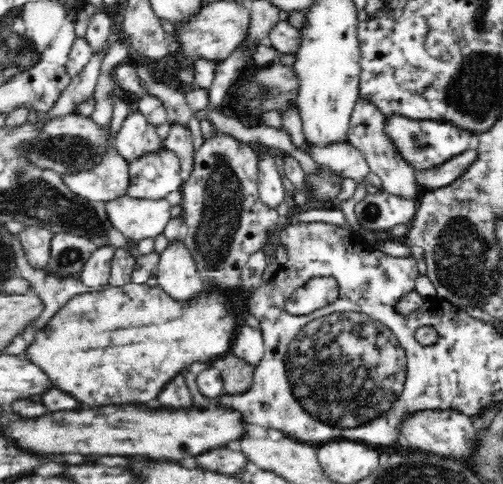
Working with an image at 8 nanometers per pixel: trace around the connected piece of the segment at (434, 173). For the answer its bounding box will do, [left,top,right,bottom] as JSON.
[415,147,476,191]

